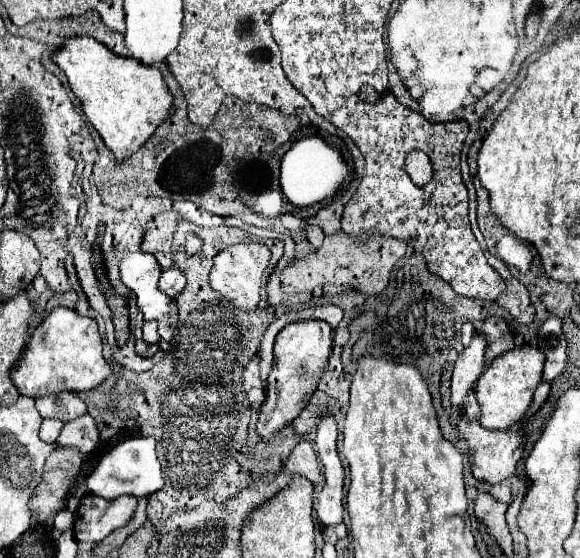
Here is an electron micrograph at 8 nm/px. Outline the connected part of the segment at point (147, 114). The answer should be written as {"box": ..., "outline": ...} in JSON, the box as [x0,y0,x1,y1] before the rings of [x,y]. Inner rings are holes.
{"box":[53,36,173,162],"outline":[[[89,36],[65,40],[53,62],[65,72],[73,94],[81,100],[83,114],[119,162],[135,154],[153,136],[155,128],[169,118],[173,96],[155,66],[117,56]]]}

